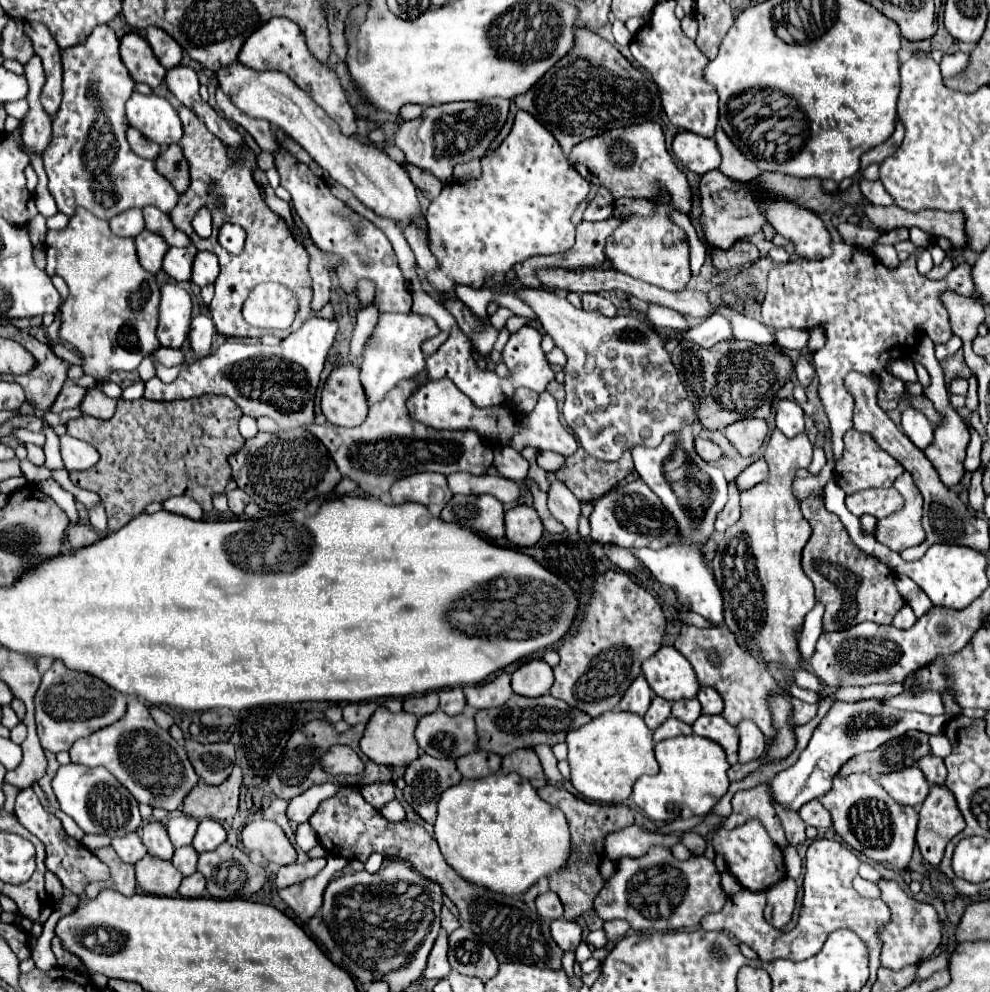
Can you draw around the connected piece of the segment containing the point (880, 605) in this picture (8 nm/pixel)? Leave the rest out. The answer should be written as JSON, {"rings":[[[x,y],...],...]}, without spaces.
{"rings":[[[815,491],[801,503],[801,513],[809,521],[813,533],[803,549],[803,571],[815,585],[815,597],[825,603],[823,631],[839,631],[863,621],[875,621],[889,625],[895,613],[905,605],[901,593],[895,587],[895,573],[879,559],[857,551],[853,555],[853,543],[843,527],[841,519],[827,511],[819,499],[823,491]]]}

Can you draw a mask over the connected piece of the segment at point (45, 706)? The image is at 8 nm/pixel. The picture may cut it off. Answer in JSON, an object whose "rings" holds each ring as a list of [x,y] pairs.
{"rings":[[[57,659],[49,671],[45,671],[41,687],[35,695],[35,717],[37,717],[37,733],[41,739],[41,747],[51,753],[67,751],[77,739],[87,737],[125,715],[127,697],[101,679],[63,667],[65,663]]]}

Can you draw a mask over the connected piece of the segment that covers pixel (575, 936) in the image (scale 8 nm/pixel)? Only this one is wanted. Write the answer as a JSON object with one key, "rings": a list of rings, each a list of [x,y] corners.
{"rings":[[[559,919],[559,921],[551,923],[551,935],[563,951],[575,951],[577,945],[581,943],[581,939],[583,939],[581,937],[581,927],[577,923],[565,921],[565,919]]]}

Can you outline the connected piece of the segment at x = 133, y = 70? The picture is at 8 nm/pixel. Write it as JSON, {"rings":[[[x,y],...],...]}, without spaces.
{"rings":[[[139,33],[123,35],[121,61],[135,83],[147,83],[151,89],[155,89],[165,79],[165,67],[155,59],[151,45]]]}

